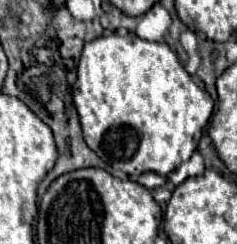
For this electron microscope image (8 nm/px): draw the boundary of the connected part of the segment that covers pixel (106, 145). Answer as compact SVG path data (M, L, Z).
M135 33L103 35L83 47L77 67L77 83L73 85L73 101L81 119L85 143L105 163L127 175L153 171L167 177L197 149L203 129L213 113L211 95L185 71L177 53L167 43L145 41Z

